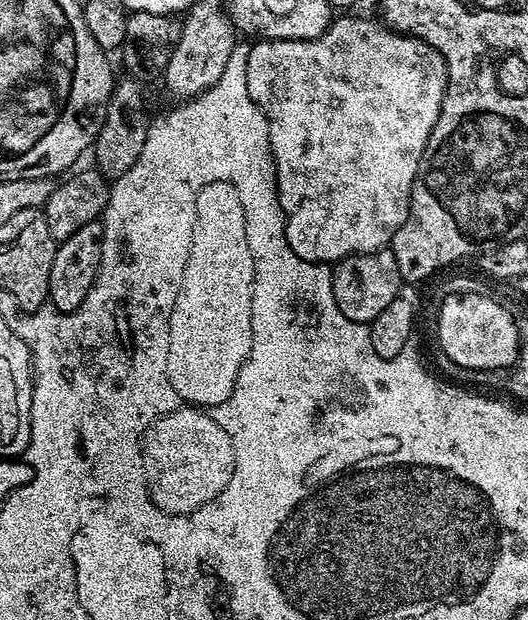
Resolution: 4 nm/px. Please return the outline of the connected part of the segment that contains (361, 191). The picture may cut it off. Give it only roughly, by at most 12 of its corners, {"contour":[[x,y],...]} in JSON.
{"contour":[[257,40],[287,244],[386,249],[445,99],[423,40]]}

